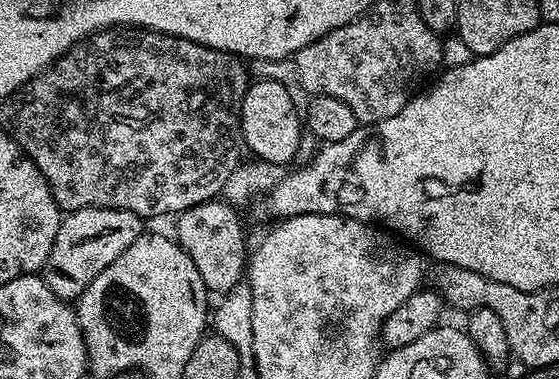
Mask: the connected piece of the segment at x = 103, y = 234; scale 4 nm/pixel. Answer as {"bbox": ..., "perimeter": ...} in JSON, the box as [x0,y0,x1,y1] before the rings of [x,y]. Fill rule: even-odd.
{"bbox":[42,208,145,302],"perimeter":[[[83,208],[77,212],[69,212],[61,219],[58,234],[54,238],[54,246],[46,258],[42,275],[46,286],[58,298],[69,302],[79,301],[80,296],[145,231],[145,221],[130,210],[117,208]]]}

